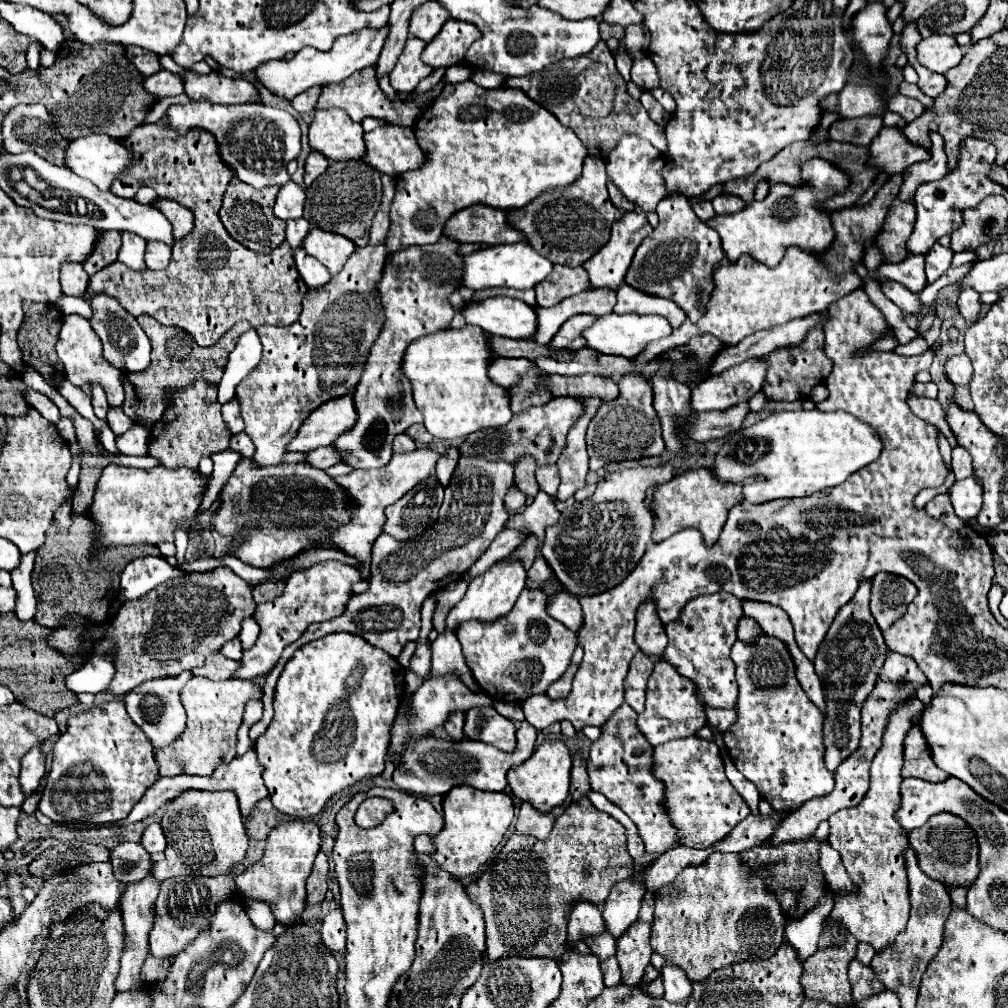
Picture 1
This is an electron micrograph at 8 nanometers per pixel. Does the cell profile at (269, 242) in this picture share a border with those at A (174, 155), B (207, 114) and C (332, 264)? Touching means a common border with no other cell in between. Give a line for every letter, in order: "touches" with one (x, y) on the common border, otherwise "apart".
A: touches (230, 234)
B: touches (254, 186)
C: apart

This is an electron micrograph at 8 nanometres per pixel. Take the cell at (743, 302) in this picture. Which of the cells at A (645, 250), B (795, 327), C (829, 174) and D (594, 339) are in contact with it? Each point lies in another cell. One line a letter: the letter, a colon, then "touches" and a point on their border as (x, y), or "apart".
A: touches (708, 297)
B: touches (776, 325)
C: touches (779, 261)
D: touches (654, 340)

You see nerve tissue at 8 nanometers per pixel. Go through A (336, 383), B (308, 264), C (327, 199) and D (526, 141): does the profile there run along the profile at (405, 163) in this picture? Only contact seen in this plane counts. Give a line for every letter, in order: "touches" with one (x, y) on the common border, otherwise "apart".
A: touches (389, 174)
B: apart
C: touches (372, 166)
D: touches (421, 150)

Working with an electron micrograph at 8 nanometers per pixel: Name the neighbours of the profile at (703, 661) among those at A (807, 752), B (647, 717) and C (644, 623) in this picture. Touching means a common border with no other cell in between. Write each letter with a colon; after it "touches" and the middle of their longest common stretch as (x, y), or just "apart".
A: touches (735, 673)
B: touches (686, 677)
C: touches (667, 639)

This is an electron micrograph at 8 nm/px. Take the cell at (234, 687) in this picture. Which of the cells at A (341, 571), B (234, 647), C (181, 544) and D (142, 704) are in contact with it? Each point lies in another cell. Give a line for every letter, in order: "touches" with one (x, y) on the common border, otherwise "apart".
A: touches (242, 678)
B: apart
C: apart
D: touches (185, 714)

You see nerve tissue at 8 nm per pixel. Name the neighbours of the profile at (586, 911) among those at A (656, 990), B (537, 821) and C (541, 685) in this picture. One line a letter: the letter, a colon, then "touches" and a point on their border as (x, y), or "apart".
A: apart
B: apart
C: apart

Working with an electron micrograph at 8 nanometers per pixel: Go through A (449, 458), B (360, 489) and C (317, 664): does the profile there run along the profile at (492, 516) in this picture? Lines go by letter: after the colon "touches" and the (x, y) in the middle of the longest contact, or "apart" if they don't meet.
A: touches (452, 473)
B: touches (370, 554)
C: touches (300, 648)

